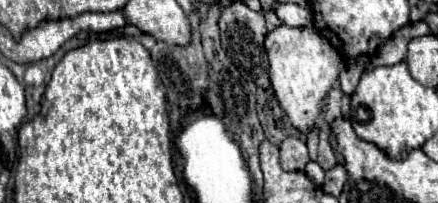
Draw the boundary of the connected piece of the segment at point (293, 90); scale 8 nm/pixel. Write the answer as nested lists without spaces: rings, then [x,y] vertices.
[[[278,27],[266,35],[266,51],[270,59],[270,81],[280,101],[280,107],[288,115],[290,123],[302,131],[310,133],[314,129],[316,119],[322,113],[326,95],[334,87],[336,79],[340,77],[342,57],[340,53],[324,39],[316,27]]]

